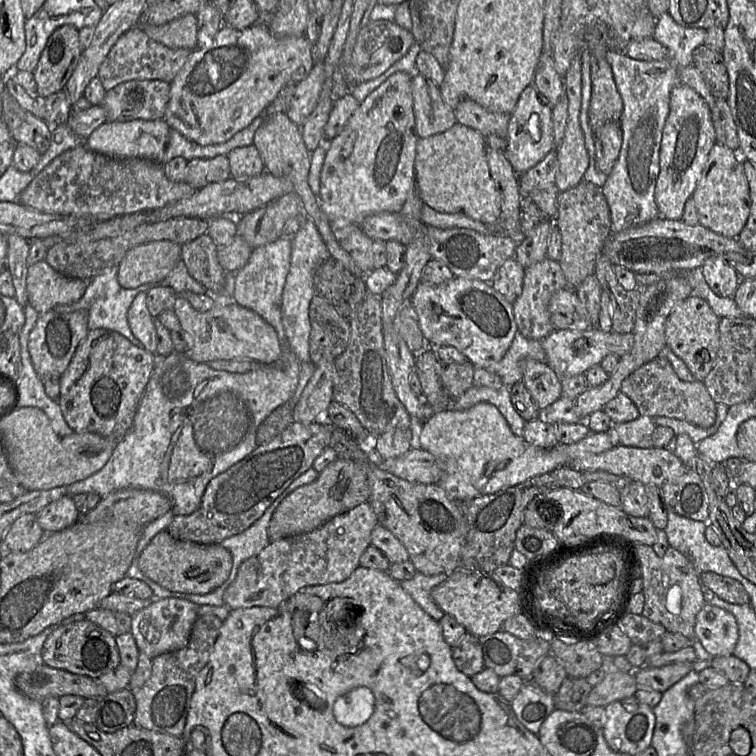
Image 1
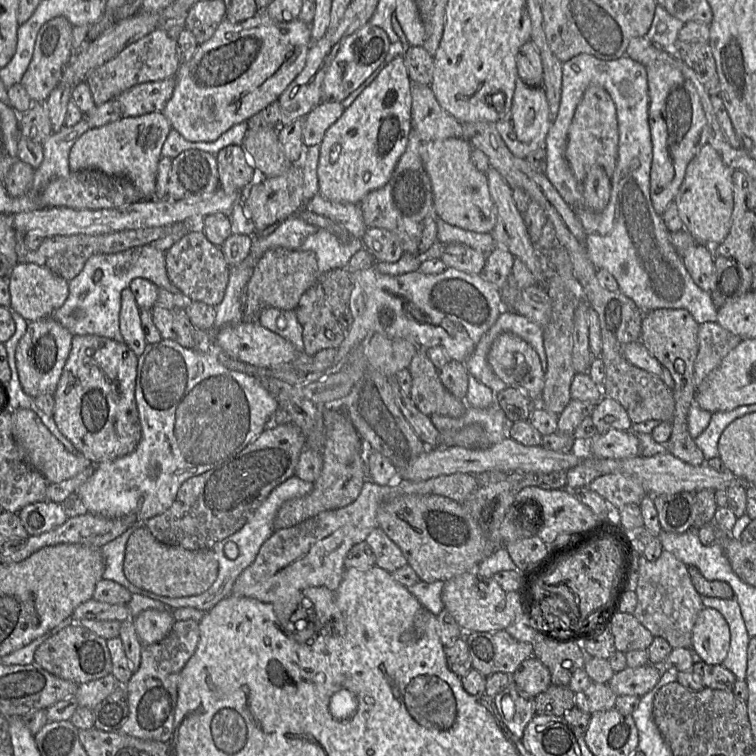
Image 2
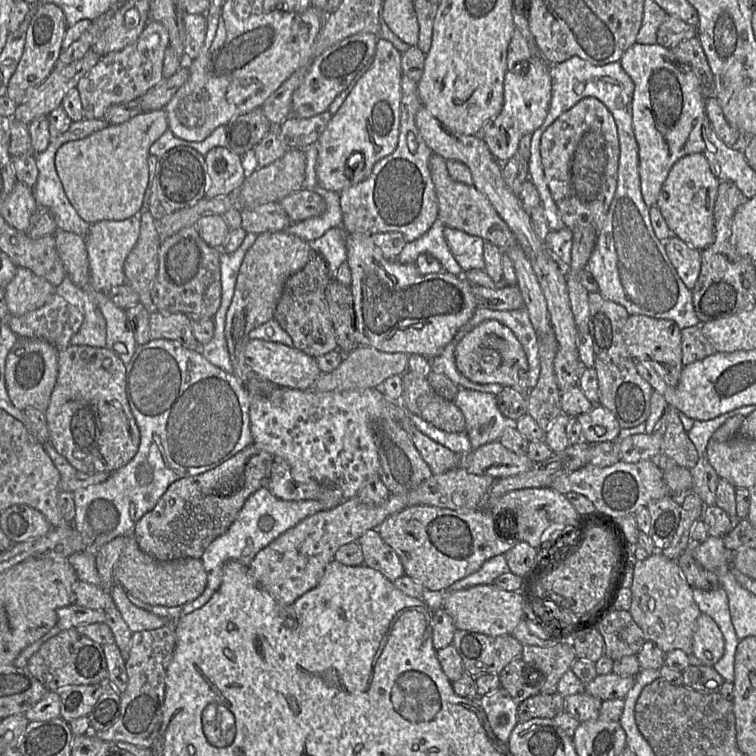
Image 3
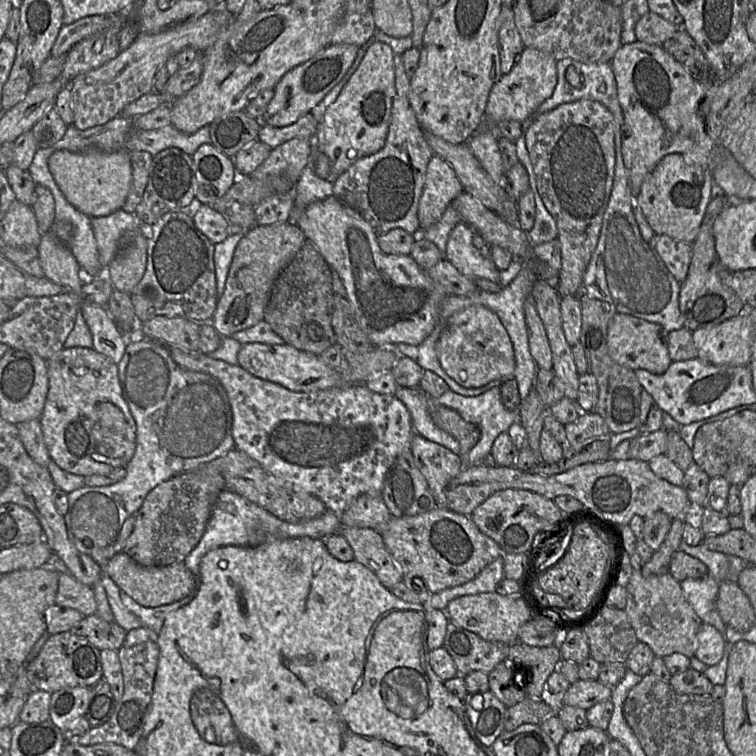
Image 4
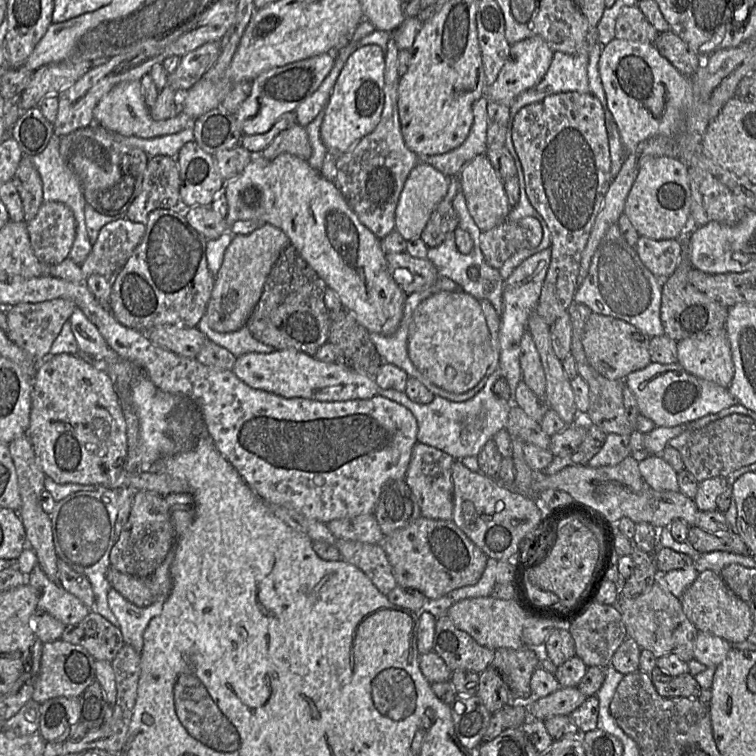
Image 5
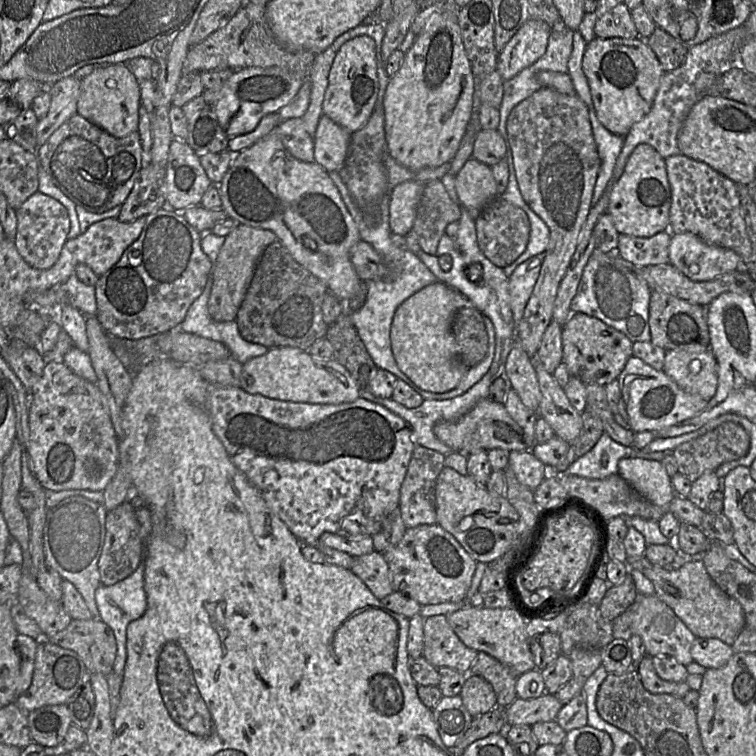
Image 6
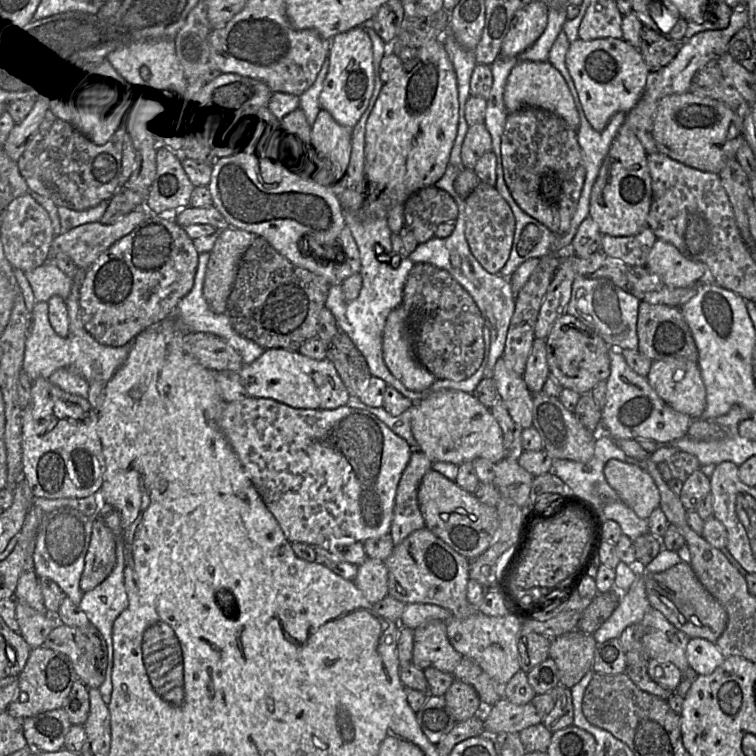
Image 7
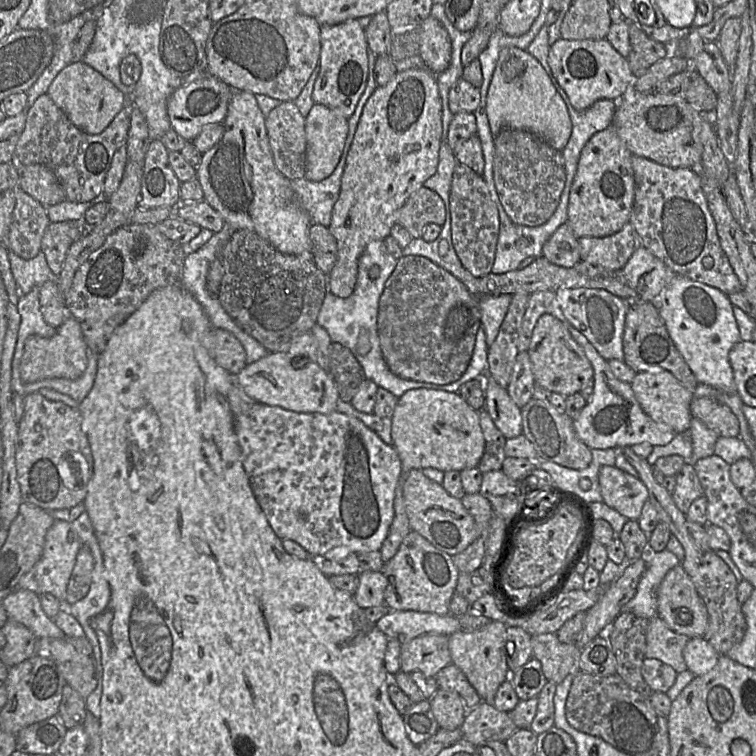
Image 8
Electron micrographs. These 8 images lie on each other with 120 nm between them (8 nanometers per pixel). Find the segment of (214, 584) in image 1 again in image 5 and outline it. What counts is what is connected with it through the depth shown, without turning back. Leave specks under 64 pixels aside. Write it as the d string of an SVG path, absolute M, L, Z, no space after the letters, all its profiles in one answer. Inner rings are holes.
M109 566L107 579L116 591L138 607L152 605L160 594L160 585L153 579L152 575L132 576Z

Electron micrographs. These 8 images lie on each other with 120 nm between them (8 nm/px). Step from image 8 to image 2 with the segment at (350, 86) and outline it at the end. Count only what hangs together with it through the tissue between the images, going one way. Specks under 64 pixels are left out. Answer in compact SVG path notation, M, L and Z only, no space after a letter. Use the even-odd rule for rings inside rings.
M404 57L394 58L327 129L319 145L317 167L319 193L322 196L335 202L359 204L369 192L383 187L389 181L399 158L406 149L412 129L412 84L404 64Z

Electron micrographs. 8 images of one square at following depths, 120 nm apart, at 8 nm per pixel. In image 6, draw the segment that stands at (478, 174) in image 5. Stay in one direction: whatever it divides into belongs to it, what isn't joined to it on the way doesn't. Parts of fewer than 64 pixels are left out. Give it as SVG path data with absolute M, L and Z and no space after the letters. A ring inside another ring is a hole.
M473 158L467 160L455 175L455 188L460 203L473 220L500 196L491 166Z

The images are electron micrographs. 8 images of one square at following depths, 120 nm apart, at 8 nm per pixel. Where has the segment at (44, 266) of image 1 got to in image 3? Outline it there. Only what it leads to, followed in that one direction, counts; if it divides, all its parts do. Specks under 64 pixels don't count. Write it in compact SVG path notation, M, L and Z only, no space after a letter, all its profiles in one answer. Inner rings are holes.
M23 267L17 268L15 276L4 289L6 305L11 316L21 316L42 307L56 293L53 284Z

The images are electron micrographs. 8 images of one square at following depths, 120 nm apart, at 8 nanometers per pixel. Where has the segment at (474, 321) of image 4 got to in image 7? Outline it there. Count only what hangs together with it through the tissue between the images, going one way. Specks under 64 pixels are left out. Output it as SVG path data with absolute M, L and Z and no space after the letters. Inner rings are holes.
M401 304L387 317L382 351L389 371L408 389L421 392L437 380L415 356L408 311Z

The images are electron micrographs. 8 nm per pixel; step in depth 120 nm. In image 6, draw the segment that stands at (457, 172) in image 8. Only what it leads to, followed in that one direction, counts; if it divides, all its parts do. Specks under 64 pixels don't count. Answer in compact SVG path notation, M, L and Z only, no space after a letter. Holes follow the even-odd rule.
M498 196L474 220L477 243L484 256L495 266L505 268L513 263L527 247L530 222L525 212Z

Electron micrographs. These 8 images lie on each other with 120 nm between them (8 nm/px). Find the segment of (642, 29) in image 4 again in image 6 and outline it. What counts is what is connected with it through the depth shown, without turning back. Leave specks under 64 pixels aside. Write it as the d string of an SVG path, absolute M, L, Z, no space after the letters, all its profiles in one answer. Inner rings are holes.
M623 3L598 18L594 32L597 38L634 39L639 36L631 17L631 10Z

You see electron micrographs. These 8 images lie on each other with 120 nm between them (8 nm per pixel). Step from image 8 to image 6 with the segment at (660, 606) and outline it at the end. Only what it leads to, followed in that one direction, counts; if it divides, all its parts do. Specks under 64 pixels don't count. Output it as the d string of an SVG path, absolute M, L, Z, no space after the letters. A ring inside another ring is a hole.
M629 557L625 563L653 583L655 596L674 611L696 638L716 638L731 646L742 631L742 606L714 583L702 561L689 561L677 569L660 567L645 557Z

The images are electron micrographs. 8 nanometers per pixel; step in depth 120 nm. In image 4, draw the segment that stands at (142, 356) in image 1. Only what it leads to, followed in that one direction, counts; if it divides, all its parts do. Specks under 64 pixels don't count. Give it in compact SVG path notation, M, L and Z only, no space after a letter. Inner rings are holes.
M63 348L47 361L48 393L39 418L49 457L66 472L87 477L126 467L136 447L136 423L123 397L118 366L93 348Z

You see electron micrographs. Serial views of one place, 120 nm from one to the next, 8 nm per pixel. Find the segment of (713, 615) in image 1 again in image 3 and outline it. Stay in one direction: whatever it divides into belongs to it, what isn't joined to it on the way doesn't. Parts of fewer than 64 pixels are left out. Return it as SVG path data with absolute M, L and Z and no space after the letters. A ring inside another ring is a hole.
M701 613L693 636L693 655L703 665L713 667L724 655L725 643L721 630L707 614Z

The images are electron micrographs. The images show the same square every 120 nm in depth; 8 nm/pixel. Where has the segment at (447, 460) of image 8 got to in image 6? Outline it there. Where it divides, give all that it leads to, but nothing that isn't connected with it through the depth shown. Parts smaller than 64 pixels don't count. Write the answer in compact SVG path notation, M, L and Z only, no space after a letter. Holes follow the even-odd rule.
M487 399L479 401L468 413L455 421L438 422L433 432L453 452L467 456L481 450L531 451L533 447L526 443L523 429L511 418L504 405Z

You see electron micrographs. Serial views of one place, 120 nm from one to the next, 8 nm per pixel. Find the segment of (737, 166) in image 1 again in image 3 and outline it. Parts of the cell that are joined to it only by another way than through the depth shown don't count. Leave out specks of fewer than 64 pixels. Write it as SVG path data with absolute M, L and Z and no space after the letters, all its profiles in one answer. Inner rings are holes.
M703 152L695 153L680 158L673 165L658 195L656 207L671 234L700 251L714 241L714 205L719 185Z

